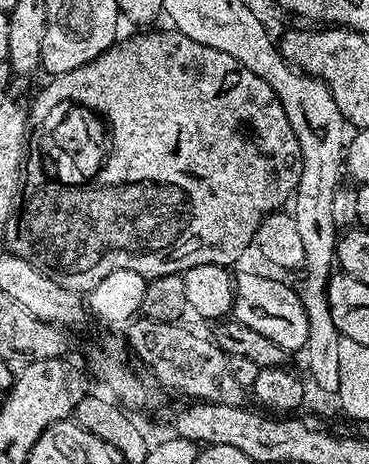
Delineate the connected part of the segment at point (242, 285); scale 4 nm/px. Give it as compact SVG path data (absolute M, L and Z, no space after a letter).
M242 273L234 277L232 317L233 320L244 323L244 327L252 327L252 331L272 339L272 343L276 343L287 354L302 351L308 339L308 315L295 286L285 285L284 282L277 281L274 277L265 277L262 273Z

